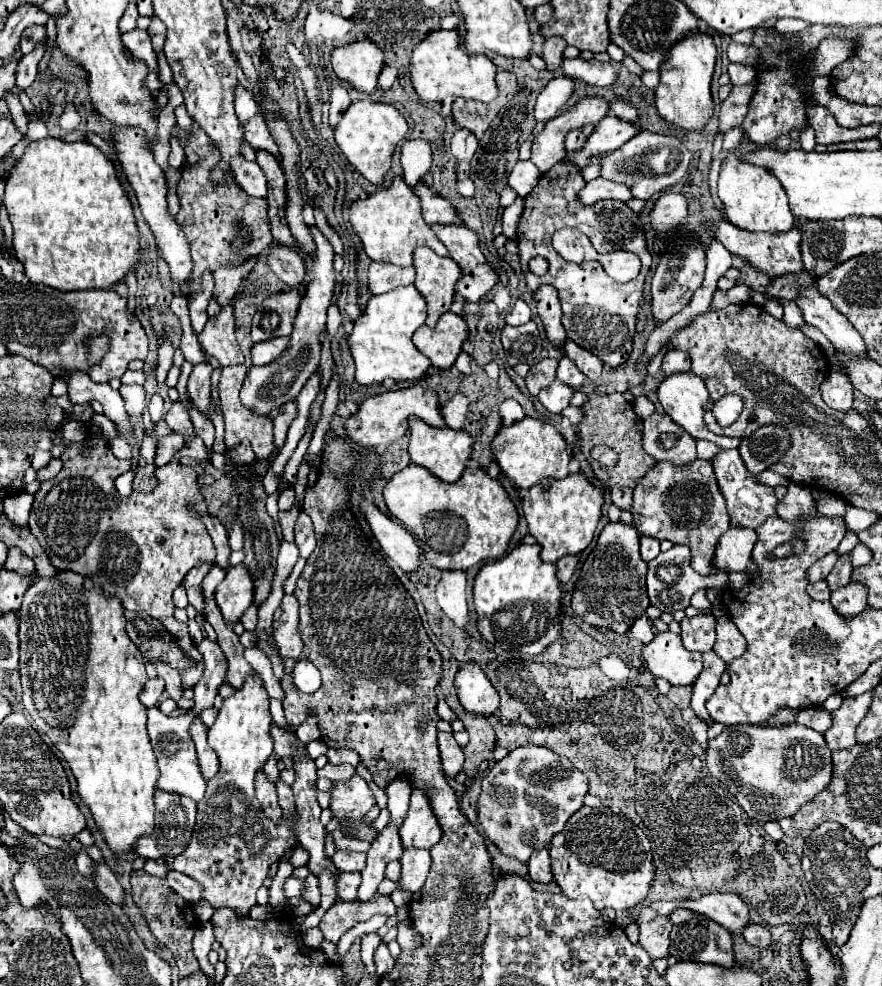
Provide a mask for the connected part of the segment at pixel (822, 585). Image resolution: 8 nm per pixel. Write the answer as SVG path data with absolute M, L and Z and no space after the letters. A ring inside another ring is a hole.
M821 580L821 582L815 582L815 584L809 584L809 586L807 586L807 594L809 594L813 600L829 600L831 590L829 590L827 580Z

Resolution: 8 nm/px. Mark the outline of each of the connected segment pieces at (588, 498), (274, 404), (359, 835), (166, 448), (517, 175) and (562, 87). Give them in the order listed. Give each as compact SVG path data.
M581 472L569 474L563 480L553 480L549 488L533 486L523 498L523 512L527 518L529 534L535 536L541 546L543 562L557 562L567 554L583 552L595 536L595 528L601 518L603 490L595 488Z
M311 228L313 240L317 244L317 252L313 262L309 262L309 282L307 282L307 292L299 304L299 314L295 318L291 342L287 350L273 362L265 366L251 366L247 370L245 382L241 386L239 398L243 400L243 406L247 406L253 414L271 414L283 402L291 402L299 396L303 384L309 380L309 376L317 370L319 360L321 360L321 344L319 344L319 332L325 328L327 320L327 308L331 304L333 288L335 288L335 270L333 270L333 248L327 242L327 238L319 232L319 228Z
M355 774L349 780L333 782L333 790L329 794L331 794L329 810L333 812L333 818L343 822L349 828L349 834L355 836L357 840L375 842L379 836L379 830L363 822L365 814L375 804L375 798L367 782Z
M179 434L161 436L161 438L159 438L159 444L157 444L157 450L155 450L155 464L157 464L157 466L167 464L167 460L171 460L173 454L175 454L177 450L181 450L183 446L185 446L185 440L183 440L183 436L179 436Z
M531 160L527 162L517 162L511 176L509 176L509 186L519 194L519 196L527 196L539 182L541 178L541 172L537 170L535 164L531 164Z
M557 76L557 78L549 80L549 84L537 96L535 120L547 122L547 120L555 118L561 112L561 108L567 104L567 100L571 98L573 90L575 90L575 82L571 78Z

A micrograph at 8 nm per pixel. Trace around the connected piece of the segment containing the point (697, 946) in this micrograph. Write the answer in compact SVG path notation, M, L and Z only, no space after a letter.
M675 910L671 916L673 930L671 930L671 948L669 956L675 960L689 960L689 962L705 962L705 964L717 964L723 968L735 966L735 952L733 952L733 936L723 926L711 922L709 918L703 918L701 914L695 914L691 910Z

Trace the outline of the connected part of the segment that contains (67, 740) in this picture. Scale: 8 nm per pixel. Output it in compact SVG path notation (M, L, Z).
M59 572L55 578L39 578L25 592L19 610L19 640L19 672L27 714L35 728L63 754L75 774L77 794L93 814L109 850L115 856L131 852L141 836L153 834L153 792L159 768L147 736L147 708L137 698L147 682L145 660L137 646L127 638L119 598L107 598L101 590L85 590L79 574Z

